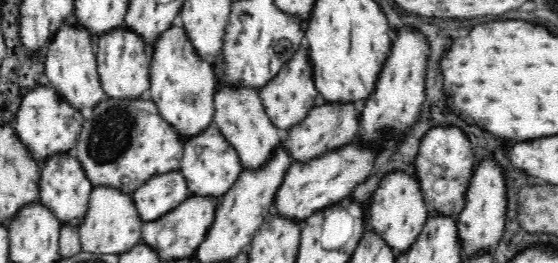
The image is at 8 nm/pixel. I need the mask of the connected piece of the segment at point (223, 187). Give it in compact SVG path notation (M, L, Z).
M212 124L196 139L184 143L183 148L179 171L184 176L192 197L210 200L210 203L218 206L243 172L242 164L238 163L238 156L235 155L234 148L226 143L215 124Z

